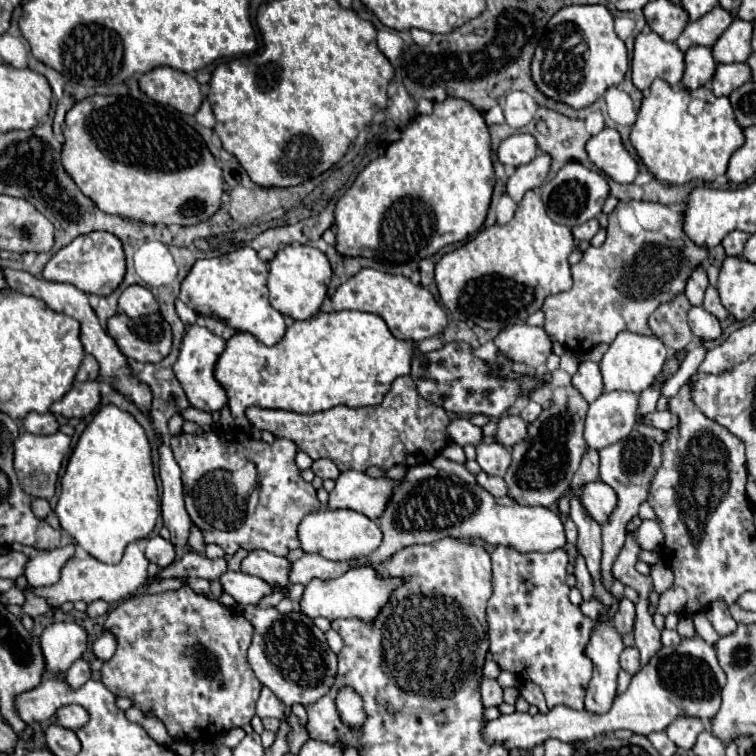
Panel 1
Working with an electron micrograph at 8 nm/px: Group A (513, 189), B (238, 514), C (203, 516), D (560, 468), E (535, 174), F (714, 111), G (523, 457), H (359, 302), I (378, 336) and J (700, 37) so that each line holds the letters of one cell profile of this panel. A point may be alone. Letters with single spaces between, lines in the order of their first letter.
A E
B C
D G
F
H
I
J

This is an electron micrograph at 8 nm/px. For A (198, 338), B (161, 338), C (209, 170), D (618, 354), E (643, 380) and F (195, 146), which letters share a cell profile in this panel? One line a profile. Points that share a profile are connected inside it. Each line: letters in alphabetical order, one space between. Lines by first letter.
A
B
C F
D E

